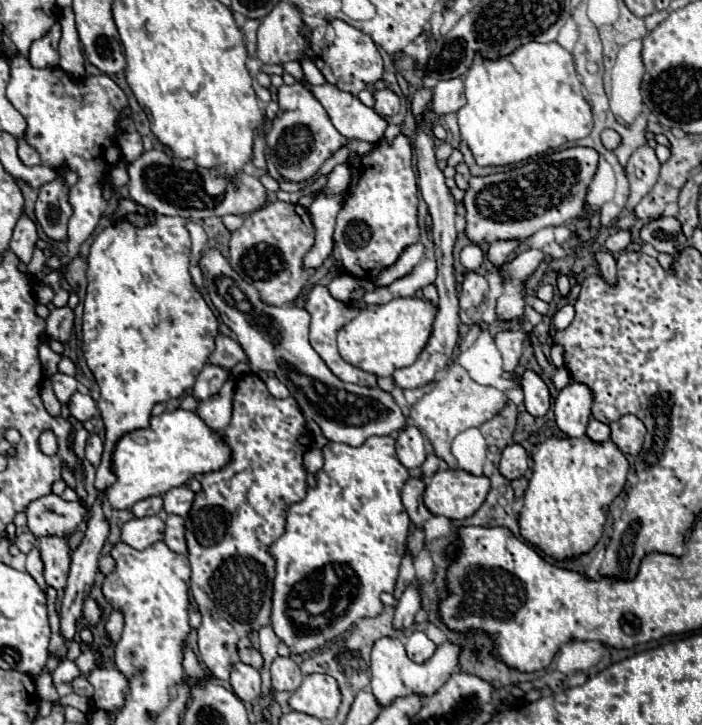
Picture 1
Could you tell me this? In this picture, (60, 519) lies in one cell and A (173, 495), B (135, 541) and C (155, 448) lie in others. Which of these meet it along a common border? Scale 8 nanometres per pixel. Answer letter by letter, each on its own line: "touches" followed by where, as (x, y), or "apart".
A: apart
B: apart
C: apart

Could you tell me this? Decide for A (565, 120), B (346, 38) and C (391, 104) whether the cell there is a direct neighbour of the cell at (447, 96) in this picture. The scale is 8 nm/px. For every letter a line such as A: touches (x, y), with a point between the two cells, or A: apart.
A: touches (464, 95)
B: apart
C: apart

